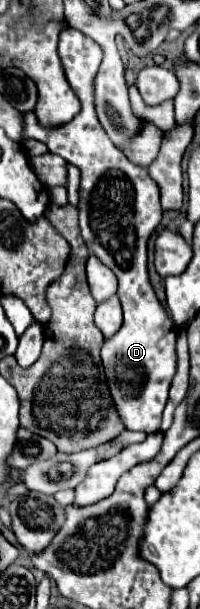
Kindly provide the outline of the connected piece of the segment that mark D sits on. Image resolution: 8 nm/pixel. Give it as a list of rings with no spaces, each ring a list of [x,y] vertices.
[[[64,28],[58,42],[58,56],[66,80],[78,96],[82,110],[70,124],[58,130],[40,128],[34,112],[26,114],[26,138],[44,142],[54,154],[62,156],[82,172],[80,184],[80,230],[88,250],[100,258],[118,278],[118,298],[124,310],[122,328],[102,346],[102,362],[108,376],[112,398],[122,414],[126,430],[142,430],[146,434],[158,432],[162,424],[162,410],[168,400],[168,388],[176,372],[176,326],[158,302],[146,268],[146,244],[150,234],[162,222],[160,192],[146,168],[132,164],[106,136],[94,108],[94,80],[104,58],[98,46],[86,34]]]

